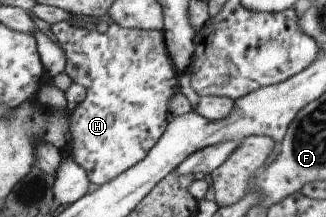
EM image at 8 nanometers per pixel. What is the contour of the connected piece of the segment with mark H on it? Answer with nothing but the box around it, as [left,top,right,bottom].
[49,22,179,185]

